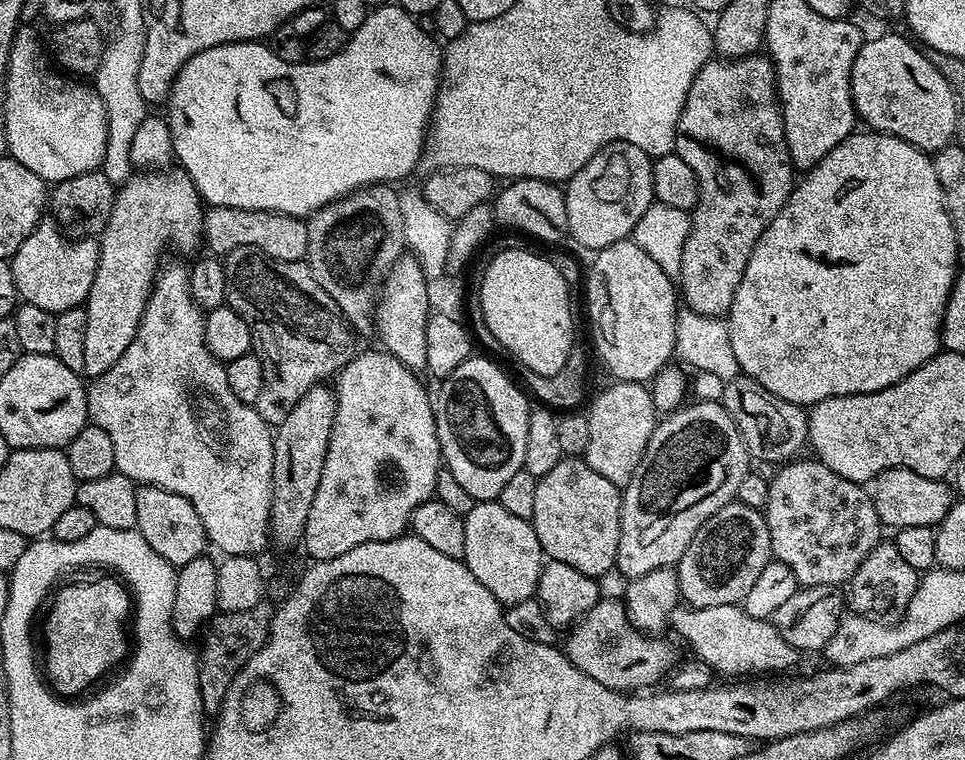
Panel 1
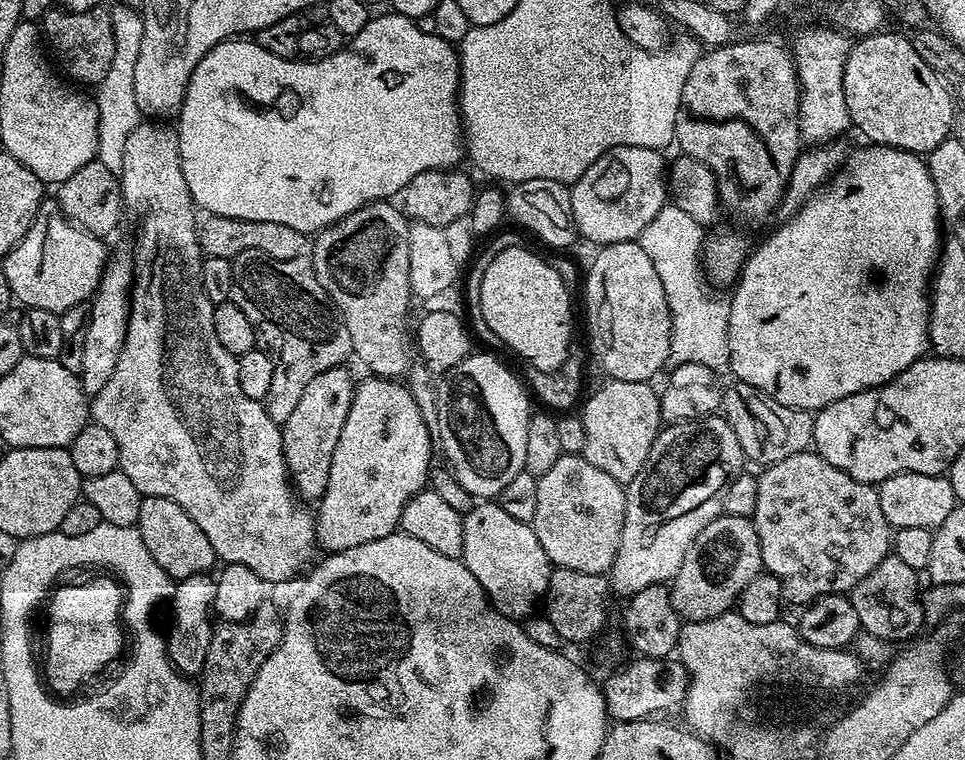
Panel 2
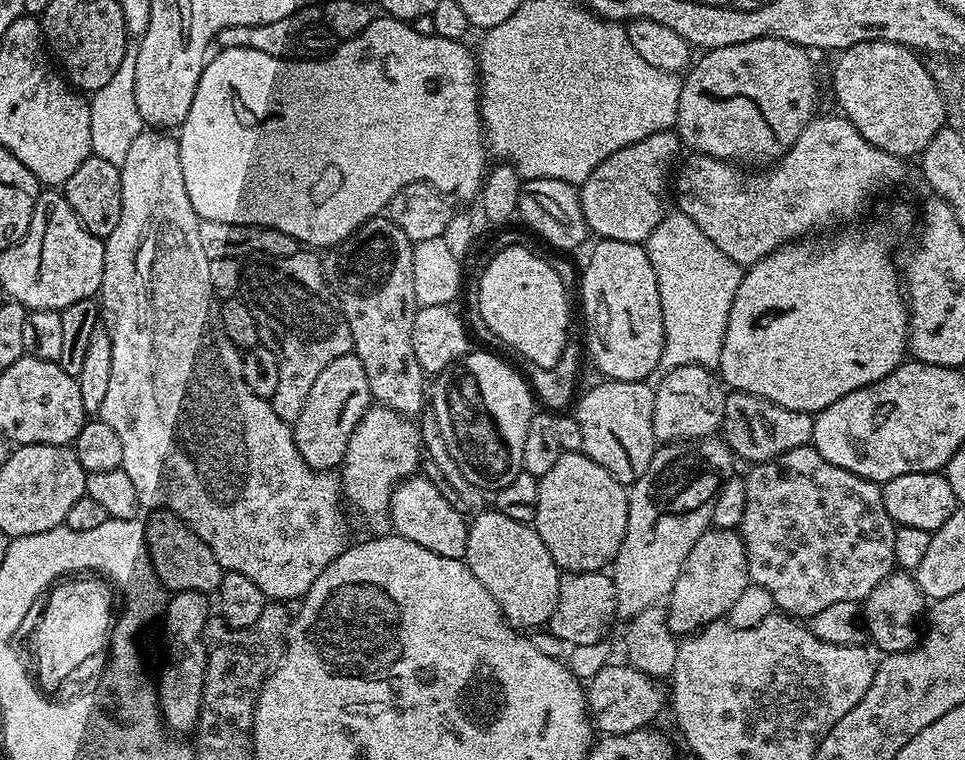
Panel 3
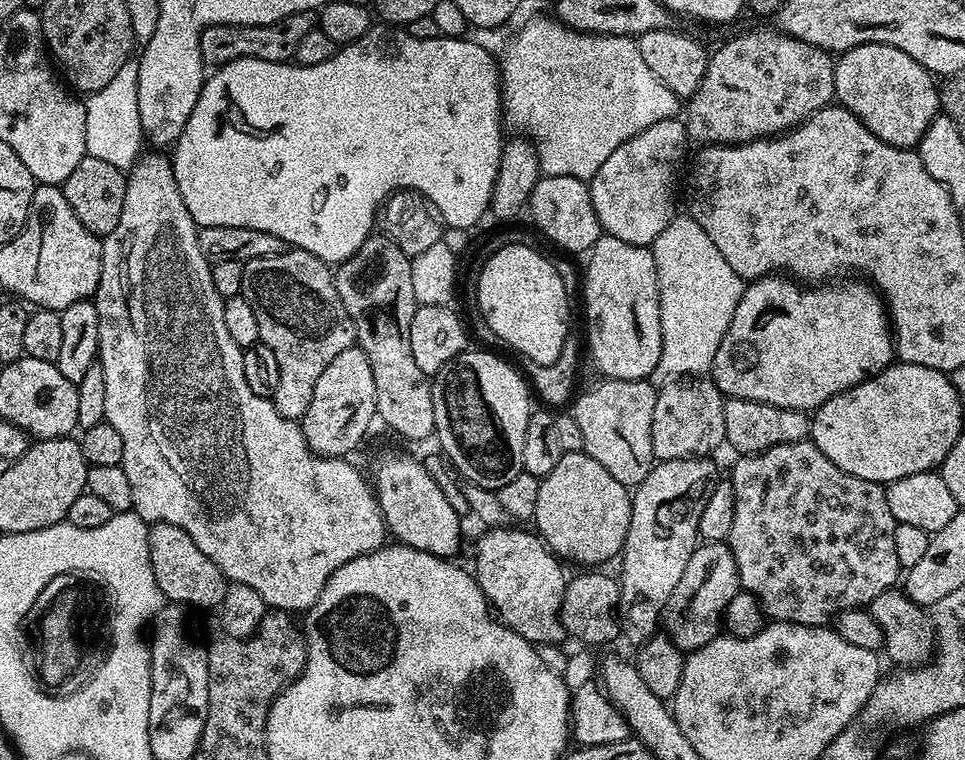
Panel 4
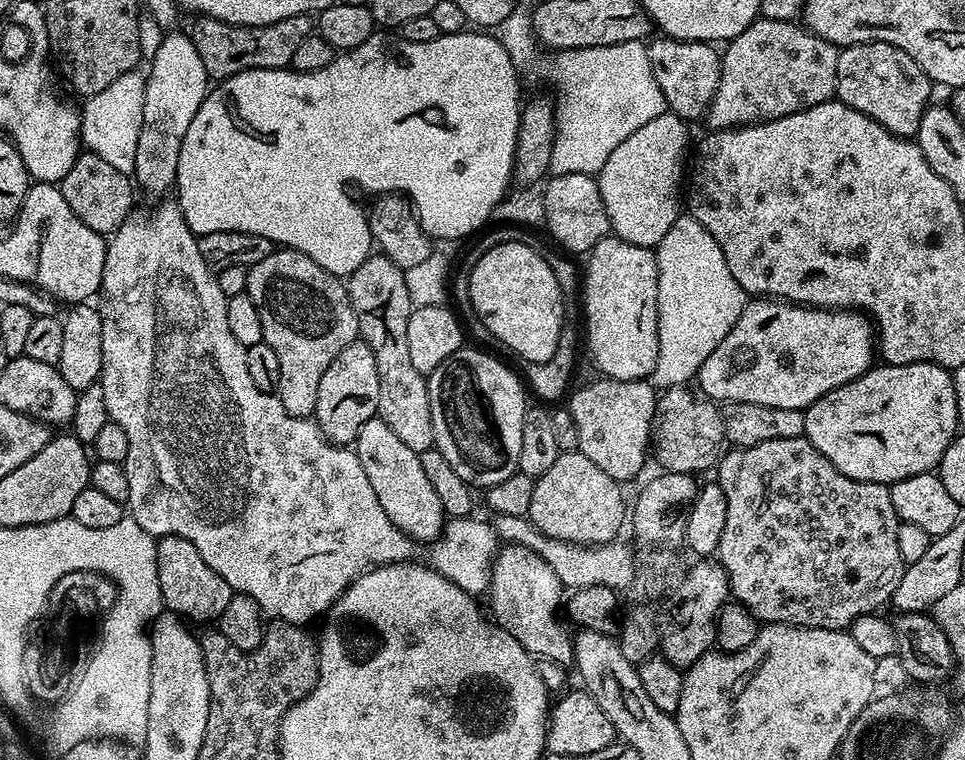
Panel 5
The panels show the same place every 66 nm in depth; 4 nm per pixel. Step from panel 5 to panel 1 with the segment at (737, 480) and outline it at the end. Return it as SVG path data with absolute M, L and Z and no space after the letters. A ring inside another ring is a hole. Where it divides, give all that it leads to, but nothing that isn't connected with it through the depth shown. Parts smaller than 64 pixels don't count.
M792 458L781 463L771 473L766 494L766 506L762 509L764 521L770 532L770 546L775 559L782 561L794 572L797 585L805 588L812 586L844 586L862 566L866 554L881 543L882 525L878 518L878 510L874 510L872 493L865 485L855 484L830 470L815 458L800 460Z

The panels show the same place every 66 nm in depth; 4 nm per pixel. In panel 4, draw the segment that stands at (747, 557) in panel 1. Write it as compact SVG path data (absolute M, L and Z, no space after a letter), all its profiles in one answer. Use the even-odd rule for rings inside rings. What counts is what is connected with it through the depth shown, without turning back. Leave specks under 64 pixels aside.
M697 543L694 554L690 554L690 562L686 562L686 570L682 570L682 578L678 578L678 586L674 586L674 594L670 594L664 607L663 631L681 653L687 654L706 646L706 642L721 635L721 617L726 606L730 606L730 598L734 598L738 591L741 591L738 566L727 543Z

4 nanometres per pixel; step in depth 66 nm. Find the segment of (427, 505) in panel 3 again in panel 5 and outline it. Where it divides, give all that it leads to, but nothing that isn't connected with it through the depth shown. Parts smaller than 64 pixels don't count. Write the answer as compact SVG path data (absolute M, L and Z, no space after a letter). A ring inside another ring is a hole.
M379 418L370 419L362 426L354 441L354 451L358 462L362 462L362 470L366 470L366 478L370 478L370 486L374 486L374 494L378 494L378 503L386 510L386 518L413 542L437 540L444 531L446 517L434 486L430 486L422 471L420 453L410 450Z

